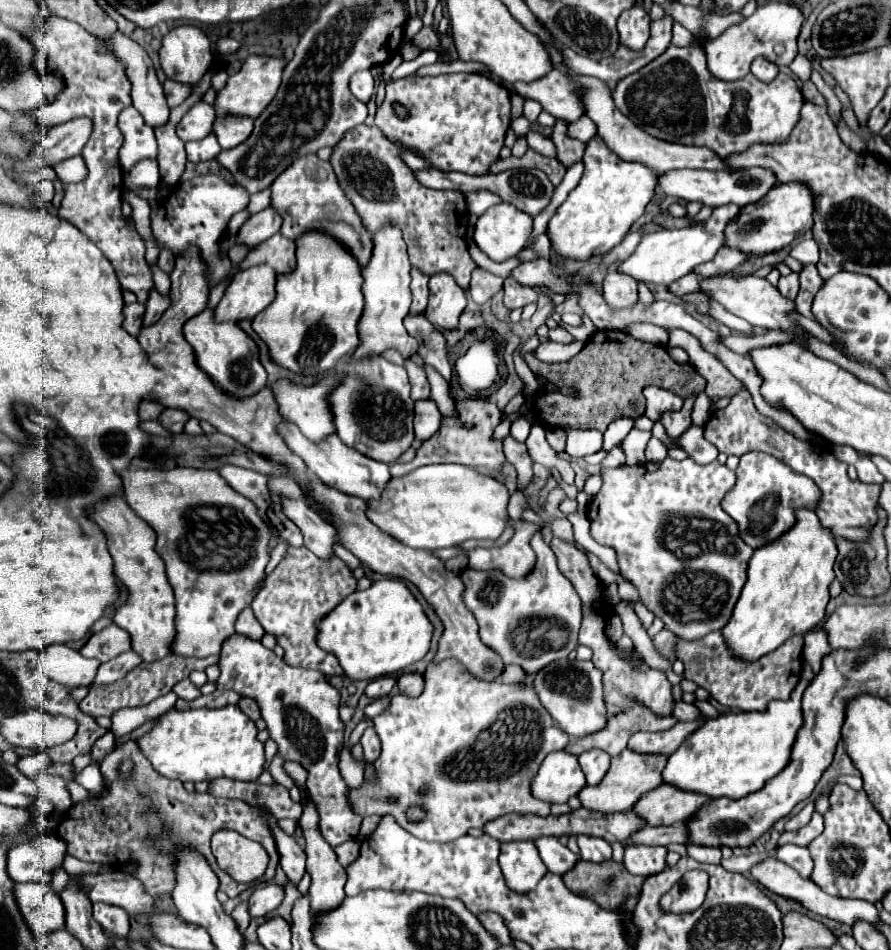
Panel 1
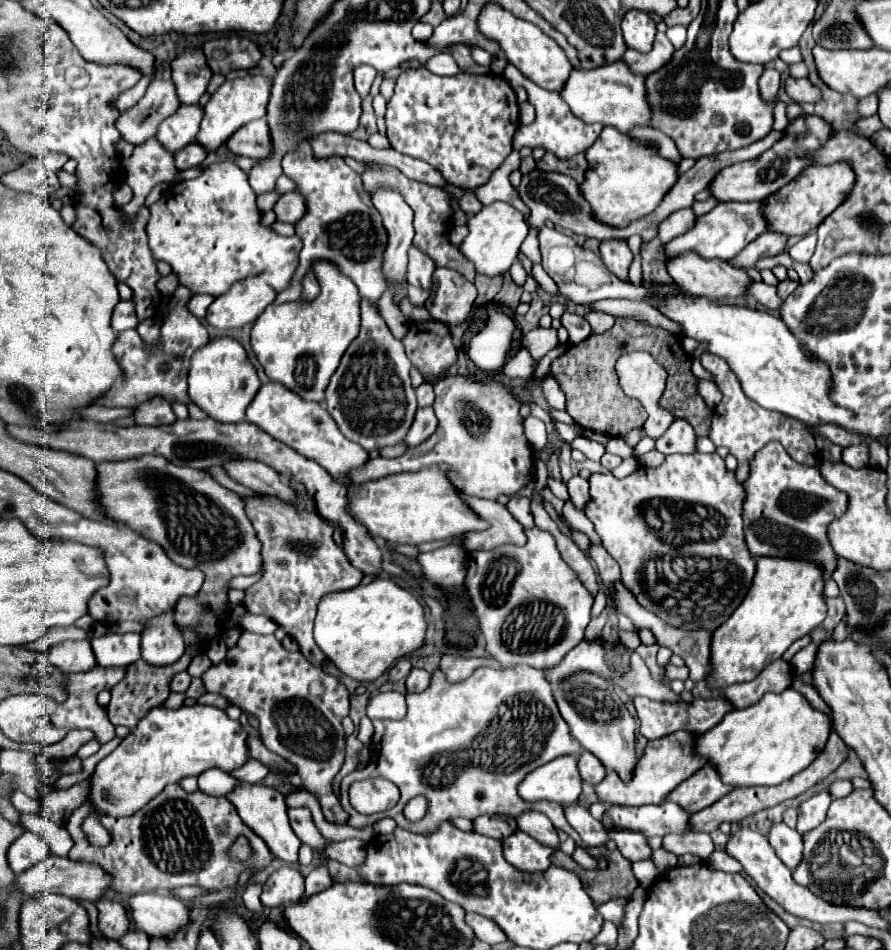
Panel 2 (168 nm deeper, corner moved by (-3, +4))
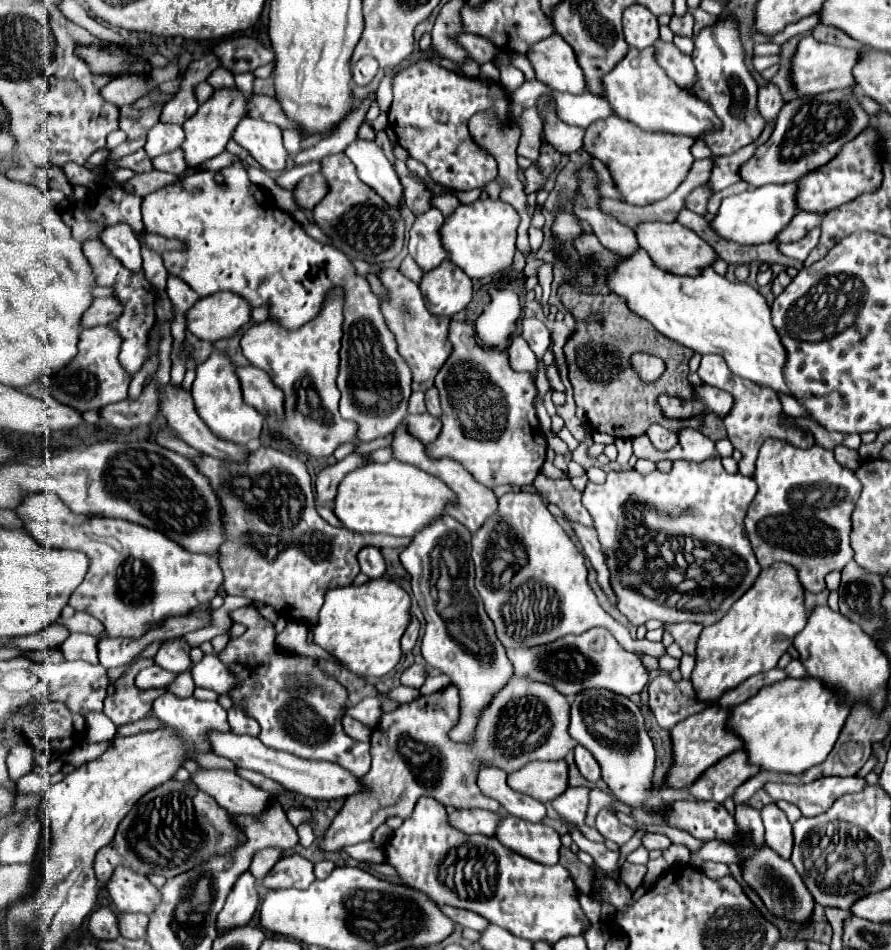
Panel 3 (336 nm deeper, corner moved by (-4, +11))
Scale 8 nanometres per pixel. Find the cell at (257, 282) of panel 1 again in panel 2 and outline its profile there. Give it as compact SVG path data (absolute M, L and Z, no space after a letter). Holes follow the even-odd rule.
M257 279L235 283L227 293L217 297L207 309L207 323L215 329L235 329L255 323L255 319L271 305L275 291Z

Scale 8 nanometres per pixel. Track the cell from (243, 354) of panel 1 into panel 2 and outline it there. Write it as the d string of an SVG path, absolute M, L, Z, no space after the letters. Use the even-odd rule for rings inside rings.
M221 337L207 343L191 359L189 371L189 399L207 413L207 417L221 423L245 421L245 409L259 391L261 381L255 367L249 363L245 349L231 337Z

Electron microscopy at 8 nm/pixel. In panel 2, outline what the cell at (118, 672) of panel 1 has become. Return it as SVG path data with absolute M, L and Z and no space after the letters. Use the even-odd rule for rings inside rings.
M93 667L91 671L85 673L75 673L75 675L65 675L63 679L63 687L69 693L67 701L63 703L63 721L61 721L61 739L65 737L67 731L71 729L91 729L95 733L95 737L101 743L107 743L115 737L115 727L109 723L107 719L107 711L105 707L101 707L97 703L97 695L103 689L111 689L113 685L117 685L125 675L123 667L115 667L115 669L105 669L105 667Z

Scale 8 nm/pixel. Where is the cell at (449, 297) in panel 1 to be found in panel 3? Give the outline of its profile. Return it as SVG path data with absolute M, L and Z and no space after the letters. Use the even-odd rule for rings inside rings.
M444 260L434 270L426 272L420 282L426 308L436 316L448 316L462 312L472 300L472 280L452 264Z

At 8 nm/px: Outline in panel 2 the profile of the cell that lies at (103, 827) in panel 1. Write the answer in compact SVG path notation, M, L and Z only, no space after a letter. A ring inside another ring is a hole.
M179 783L167 785L157 797L153 797L145 807L141 807L131 817L119 817L119 819L103 817L101 823L113 835L113 841L107 847L91 847L85 841L81 823L85 819L85 813L89 813L89 811L91 811L89 805L81 805L77 811L73 811L73 815L69 817L69 821L65 825L75 841L73 849L69 851L69 859L99 865L103 871L107 871L111 875L109 889L113 889L117 893L135 895L135 893L143 893L143 891L171 891L171 889L177 889L183 885L197 885L203 889L227 889L237 883L237 877L243 869L247 869L247 867L263 869L273 859L273 855L267 849L267 845L263 843L263 839L257 837L255 833L251 833L251 829L239 819L239 815L235 813L235 807L231 807L231 803L225 797L213 797L213 795L207 795L201 791L187 793ZM239 835L244 835L251 843L251 855L253 855L251 861L235 861L229 857L229 849Z

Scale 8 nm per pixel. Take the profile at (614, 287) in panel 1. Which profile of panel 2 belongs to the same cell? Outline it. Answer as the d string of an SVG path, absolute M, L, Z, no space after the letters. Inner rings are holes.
M621 239L601 241L599 251L601 251L601 259L609 267L609 271L615 273L619 279L627 279L629 265L633 261L633 253L627 247L627 241L621 241Z

